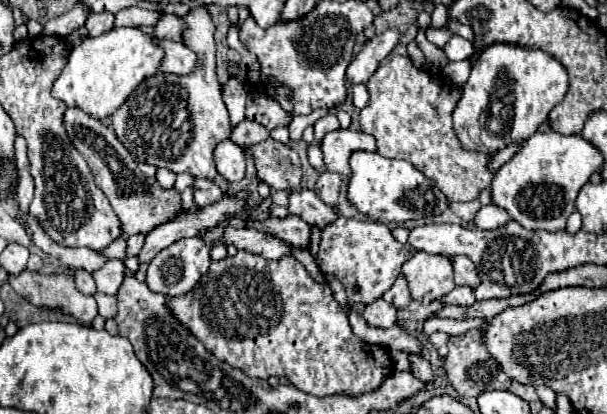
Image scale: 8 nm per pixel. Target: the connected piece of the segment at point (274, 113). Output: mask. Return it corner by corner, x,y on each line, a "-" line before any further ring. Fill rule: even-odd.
249,95
247,97
247,119
257,121
267,131
273,131
279,125
289,125
291,115
285,113
273,99
267,99
261,95

